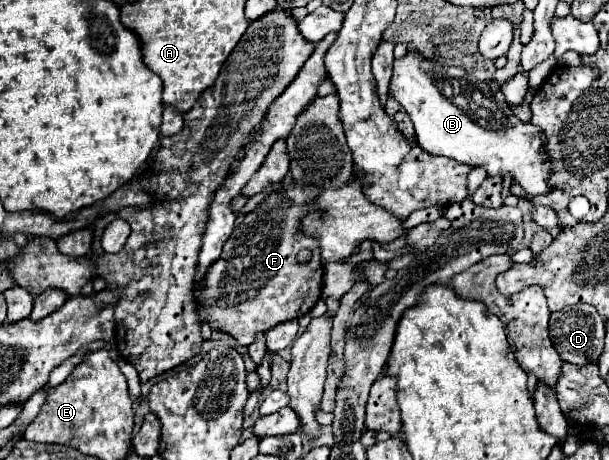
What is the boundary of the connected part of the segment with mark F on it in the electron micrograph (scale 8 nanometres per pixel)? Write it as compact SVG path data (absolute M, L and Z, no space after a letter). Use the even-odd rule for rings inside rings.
M297 182L287 184L235 226L223 246L223 258L219 258L219 262L211 266L211 274L207 274L207 290L203 290L203 294L197 292L203 322L209 322L213 330L231 334L239 344L249 346L257 332L267 332L311 310L321 294L323 264L319 262L317 242L295 234L295 226L299 226L299 206L319 192L321 190L303 190L303 184ZM303 248L311 250L307 264L297 260Z

